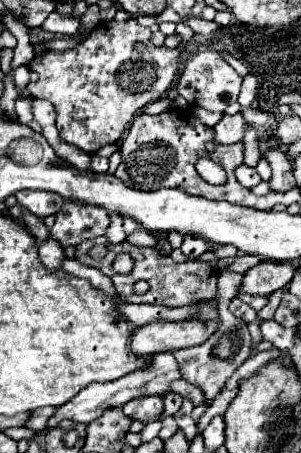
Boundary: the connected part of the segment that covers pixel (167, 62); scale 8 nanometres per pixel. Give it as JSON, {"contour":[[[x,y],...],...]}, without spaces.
{"contour":[[[134,18],[124,23],[106,21],[74,49],[62,53],[44,51],[32,59],[30,69],[40,77],[38,81],[28,83],[28,91],[32,97],[48,99],[54,105],[58,113],[56,127],[66,143],[76,145],[86,153],[116,143],[136,111],[158,101],[170,87],[178,71],[182,49],[156,47],[150,37],[152,31],[140,27]]]}

